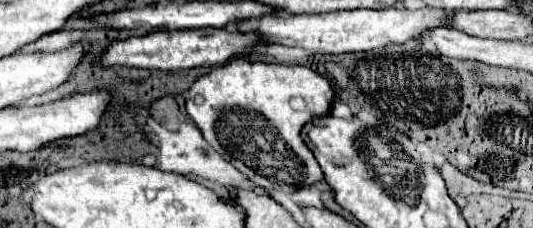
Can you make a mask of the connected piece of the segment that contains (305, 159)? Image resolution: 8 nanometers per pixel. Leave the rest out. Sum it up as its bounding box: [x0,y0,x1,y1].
[186,57,334,185]

